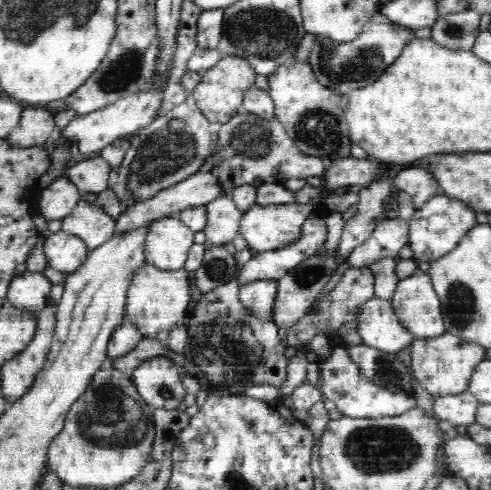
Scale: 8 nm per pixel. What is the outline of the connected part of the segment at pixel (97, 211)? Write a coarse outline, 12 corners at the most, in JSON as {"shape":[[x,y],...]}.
{"shape":[[81,199],[62,230],[90,251],[112,238],[115,221]]}

